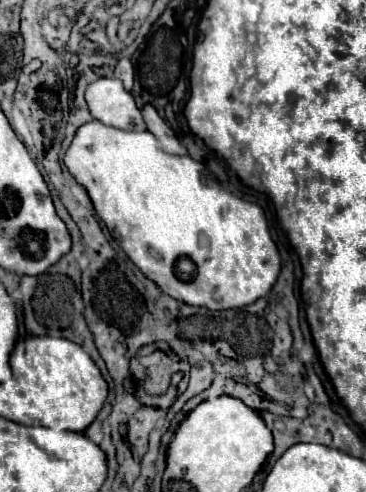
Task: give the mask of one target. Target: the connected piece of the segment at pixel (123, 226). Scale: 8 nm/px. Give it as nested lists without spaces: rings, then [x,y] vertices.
[[[98,121],[82,125],[64,155],[64,165],[86,187],[92,205],[130,261],[176,301],[212,311],[246,307],[264,297],[280,273],[280,253],[268,233],[264,211],[234,197],[190,155],[178,157],[158,149],[150,131],[120,131]]]

